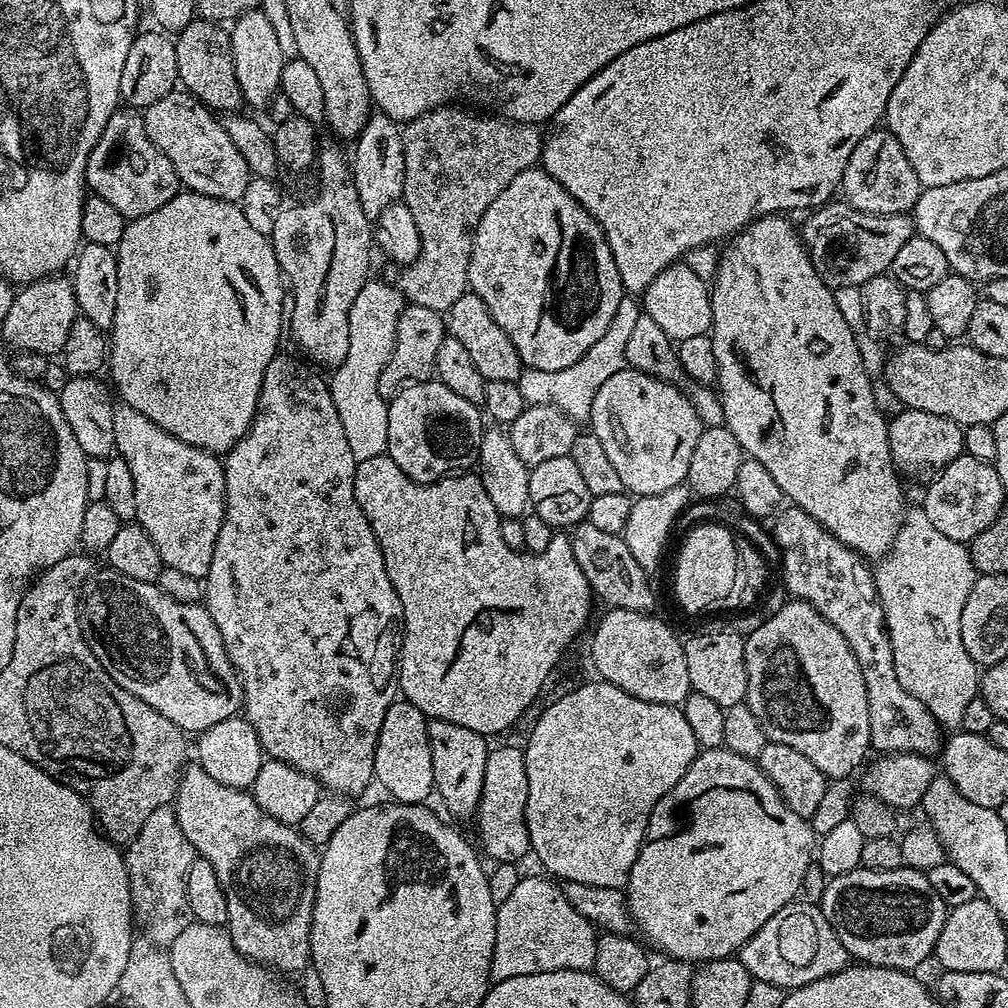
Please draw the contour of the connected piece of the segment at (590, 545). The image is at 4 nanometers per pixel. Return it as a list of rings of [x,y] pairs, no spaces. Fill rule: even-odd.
[[[581,522],[571,529],[570,539],[574,558],[578,558],[582,574],[586,574],[593,597],[600,599],[601,596],[608,608],[647,613],[655,609],[652,607],[656,604],[656,592],[648,581],[649,573],[640,565],[638,558],[630,554],[630,546],[626,546],[623,535],[610,534],[598,526]]]

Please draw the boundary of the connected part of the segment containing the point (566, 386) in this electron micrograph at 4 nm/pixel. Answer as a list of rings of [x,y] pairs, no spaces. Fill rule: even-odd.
[[[625,298],[618,306],[618,314],[614,314],[614,322],[610,322],[610,326],[606,326],[606,334],[602,334],[602,338],[598,338],[598,342],[594,342],[594,346],[590,346],[590,350],[586,350],[586,354],[582,354],[582,358],[578,358],[578,362],[574,362],[574,366],[566,366],[566,370],[524,368],[518,383],[525,405],[554,406],[574,421],[587,421],[592,415],[594,394],[598,394],[602,382],[606,382],[606,378],[618,374],[618,370],[626,367],[624,358],[626,342],[629,341],[634,324],[641,314],[641,305],[635,299]]]

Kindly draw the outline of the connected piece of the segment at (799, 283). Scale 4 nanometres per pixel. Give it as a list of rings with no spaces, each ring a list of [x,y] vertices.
[[[784,214],[760,216],[731,237],[719,253],[717,272],[710,284],[713,310],[710,335],[714,342],[714,358],[718,361],[715,387],[718,389],[724,411],[723,427],[728,428],[734,438],[738,438],[745,454],[757,460],[770,472],[770,476],[780,487],[781,497],[788,499],[789,496],[792,499],[789,501],[795,507],[806,510],[806,514],[810,514],[810,518],[818,521],[827,532],[834,534],[838,542],[850,546],[859,552],[861,557],[879,558],[891,550],[906,511],[904,488],[900,485],[902,477],[892,464],[890,454],[888,420],[876,401],[874,380],[868,367],[864,365],[862,344],[856,341],[857,333],[846,322],[842,310],[838,310],[835,291],[828,288],[826,282],[822,282],[822,278],[814,270],[797,225],[795,228],[788,220],[791,219]]]

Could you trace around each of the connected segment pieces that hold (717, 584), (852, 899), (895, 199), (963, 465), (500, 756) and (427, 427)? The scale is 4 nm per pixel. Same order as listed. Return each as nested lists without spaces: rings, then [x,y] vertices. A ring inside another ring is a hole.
[[[700,522],[688,532],[680,544],[676,564],[680,569],[672,580],[676,600],[688,612],[704,612],[711,604],[724,600],[738,588],[738,561],[736,559],[736,536],[733,529],[723,528],[716,522]]]
[[[956,864],[931,865],[927,869],[928,880],[920,872],[923,871],[912,866],[894,870],[857,867],[827,881],[822,901],[824,917],[853,961],[916,970],[927,956],[929,959],[935,953],[938,934],[942,934],[949,911],[977,899],[974,878]]]
[[[878,126],[854,150],[850,152],[850,162],[844,167],[842,196],[847,203],[858,210],[870,214],[908,214],[915,208],[922,186],[910,158],[902,150],[898,138],[887,127]]]
[[[967,454],[954,458],[954,462],[925,488],[928,489],[924,492],[922,507],[926,518],[930,518],[946,538],[954,538],[959,544],[968,544],[978,538],[978,534],[998,518],[998,510],[1006,503],[1006,490],[1002,478],[998,478],[995,463],[987,464]]]
[[[493,747],[486,758],[486,782],[482,786],[482,798],[476,808],[474,825],[475,839],[489,861],[501,864],[516,864],[530,852],[528,827],[526,826],[526,762],[523,751],[517,748]]]
[[[435,378],[419,380],[418,383],[404,388],[388,400],[388,435],[387,455],[394,458],[398,470],[419,484],[435,484],[444,476],[459,474],[471,469],[480,458],[480,443],[486,431],[486,420],[477,405],[466,402],[459,394],[454,394],[450,386],[441,384]]]

